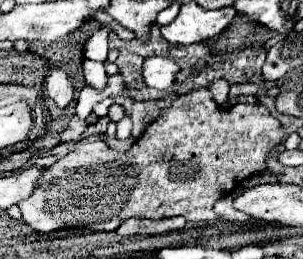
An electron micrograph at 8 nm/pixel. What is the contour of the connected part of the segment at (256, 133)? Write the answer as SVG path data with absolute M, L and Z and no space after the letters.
M200 88L190 94L180 95L174 104L162 110L160 116L126 152L112 150L102 140L94 140L66 154L46 168L38 182L38 188L34 190L34 196L22 200L18 206L22 210L24 222L36 232L54 232L62 228L90 228L98 232L112 232L128 218L162 220L184 216L192 222L216 222L218 216L214 212L214 202L230 194L232 188L236 188L252 174L264 170L268 154L276 152L282 138L284 128L266 110L266 106L238 104L226 112L214 102L212 94L206 88Z

